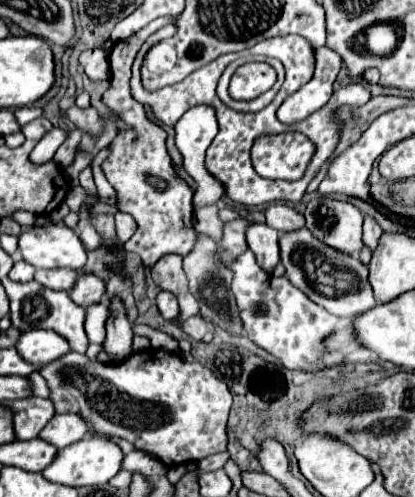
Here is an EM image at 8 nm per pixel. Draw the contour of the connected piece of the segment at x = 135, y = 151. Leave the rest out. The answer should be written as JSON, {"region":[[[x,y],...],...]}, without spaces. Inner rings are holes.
{"region":[[[158,17],[154,21],[156,21],[154,27],[150,23],[144,29],[140,29],[138,33],[134,33],[128,41],[126,39],[118,41],[112,47],[112,53],[110,53],[110,87],[102,95],[102,101],[106,103],[106,107],[116,117],[120,117],[126,125],[130,125],[130,129],[120,129],[116,139],[110,143],[112,153],[102,163],[102,171],[108,179],[108,183],[116,189],[116,199],[118,199],[116,209],[122,213],[128,211],[138,225],[138,229],[130,237],[130,241],[124,243],[124,249],[140,255],[144,265],[154,265],[162,255],[168,255],[168,253],[186,255],[194,247],[194,239],[196,239],[196,231],[192,225],[192,211],[194,211],[192,209],[192,191],[190,191],[188,183],[182,181],[178,177],[178,173],[174,171],[172,157],[168,155],[166,145],[164,145],[166,131],[146,117],[144,107],[137,109],[137,101],[132,99],[132,95],[130,95],[131,68],[134,57],[148,35],[158,31]],[[148,173],[166,179],[170,183],[168,189],[156,191],[154,187],[150,187],[144,179]]]}

